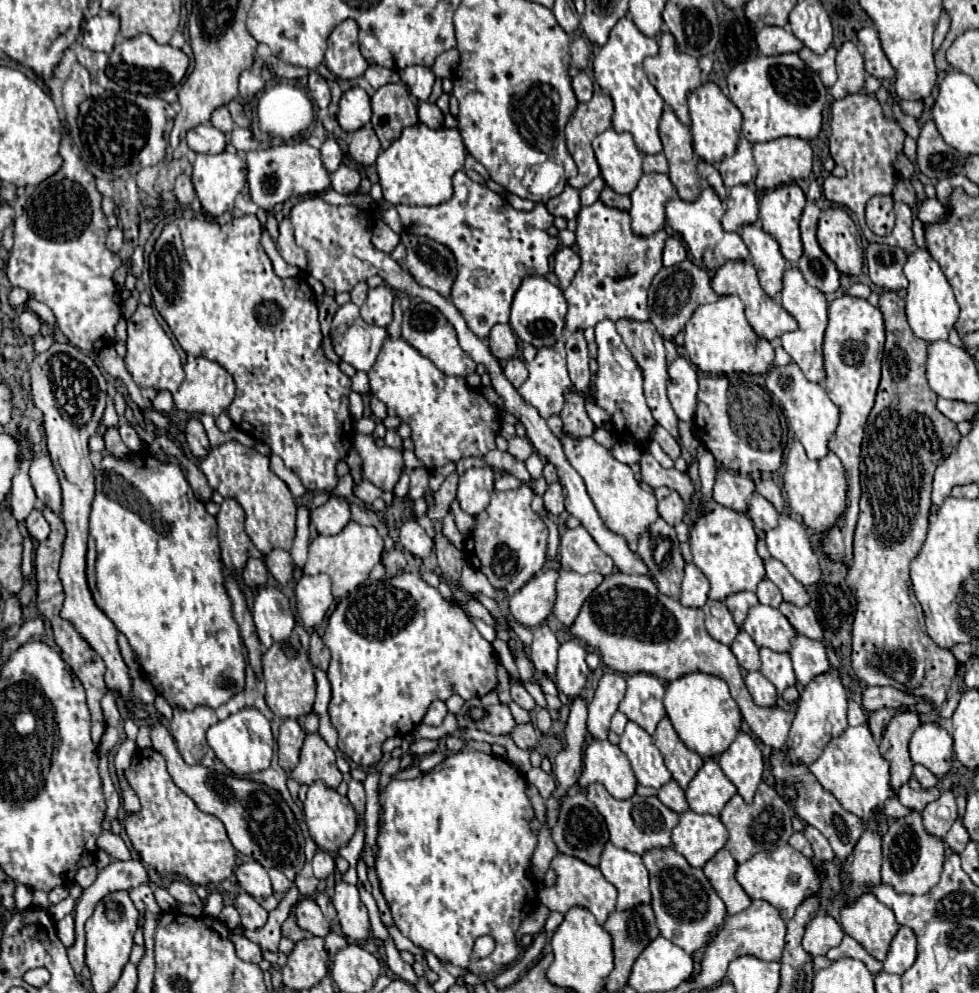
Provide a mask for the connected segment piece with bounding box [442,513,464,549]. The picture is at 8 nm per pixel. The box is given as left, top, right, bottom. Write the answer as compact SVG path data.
M448 513L448 515L442 519L442 535L444 535L450 543L454 543L458 549L464 547L464 537L458 533L458 529L456 529L456 525L454 525L452 513Z

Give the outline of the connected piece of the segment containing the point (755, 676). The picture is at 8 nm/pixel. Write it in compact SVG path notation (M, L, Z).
M760 671L746 675L746 687L758 707L776 707L776 701L780 695L776 687L766 677L762 677Z

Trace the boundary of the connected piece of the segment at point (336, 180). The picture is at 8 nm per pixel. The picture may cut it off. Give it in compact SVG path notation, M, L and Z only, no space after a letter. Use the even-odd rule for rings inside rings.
M344 163L330 175L330 179L332 179L332 189L342 195L356 191L360 185L360 173L356 169L350 169Z

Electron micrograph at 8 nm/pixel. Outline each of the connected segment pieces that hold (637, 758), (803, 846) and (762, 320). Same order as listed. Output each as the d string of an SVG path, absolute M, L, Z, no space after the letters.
M628 721L618 745L622 753L628 757L640 785L658 789L660 785L672 779L670 771L662 761L660 751L654 745L654 739L640 725Z
M794 833L792 837L790 837L790 841L788 841L796 851L800 851L804 857L808 857L808 859L812 859L812 847L808 845L808 839L802 835L802 833Z
M726 261L722 267L716 269L716 273L712 277L712 289L718 295L728 295L728 293L738 295L742 299L744 307L746 307L746 319L748 319L748 323L752 325L752 329L760 337L768 337L768 341L774 341L782 333L796 329L794 317L780 303L776 303L772 297L768 297L766 291L760 287L756 269L752 267L750 261Z

